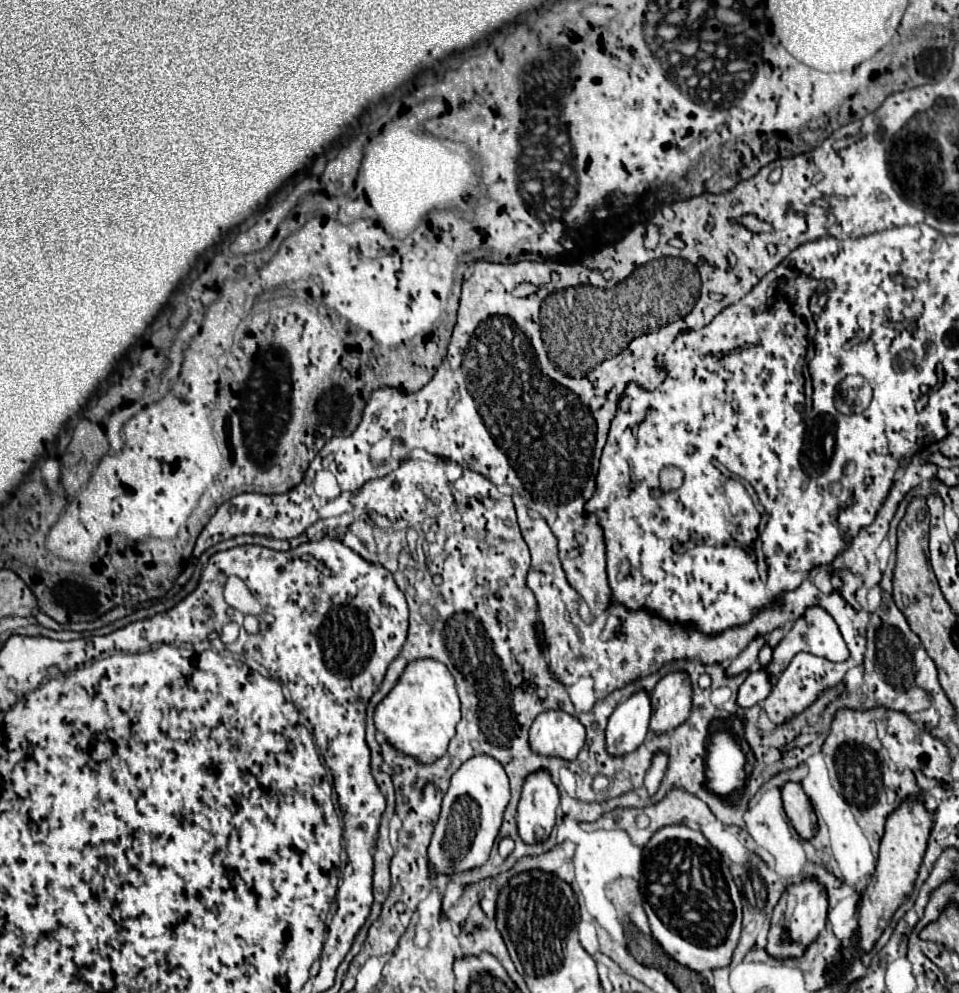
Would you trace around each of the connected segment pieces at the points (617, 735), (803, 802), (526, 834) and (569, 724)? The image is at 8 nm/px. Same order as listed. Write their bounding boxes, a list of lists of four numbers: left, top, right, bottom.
[[606,691,650,757],[782,783,818,841],[516,771,560,845],[530,711,586,761]]

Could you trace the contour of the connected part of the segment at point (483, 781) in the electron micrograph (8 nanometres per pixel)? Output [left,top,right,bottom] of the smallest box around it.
[428,755,510,877]

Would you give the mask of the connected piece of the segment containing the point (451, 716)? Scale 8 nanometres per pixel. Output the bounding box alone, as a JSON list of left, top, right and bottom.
[374,659,460,763]

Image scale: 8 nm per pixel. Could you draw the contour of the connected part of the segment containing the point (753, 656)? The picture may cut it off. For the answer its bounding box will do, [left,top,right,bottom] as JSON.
[724,637,764,677]

